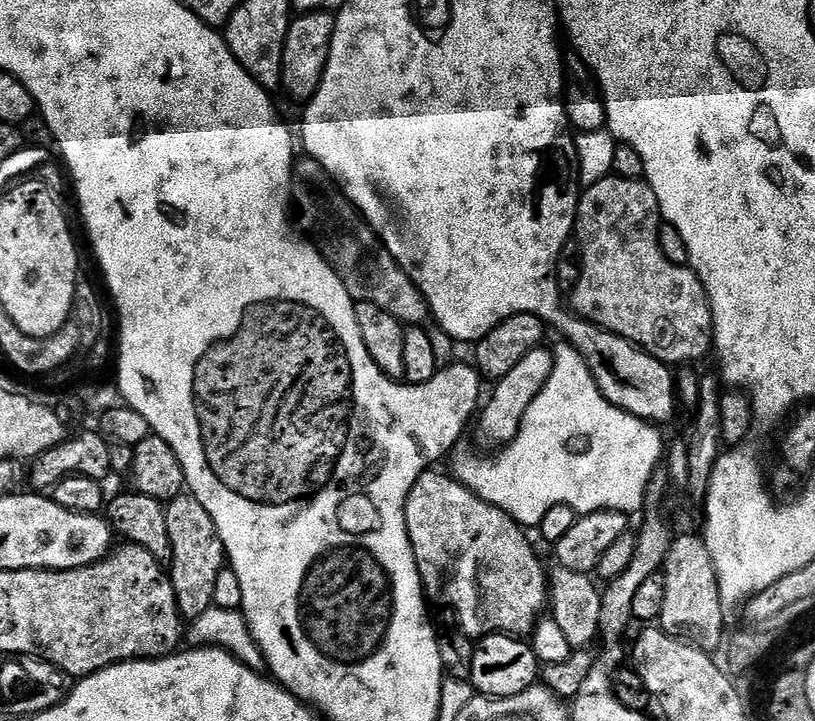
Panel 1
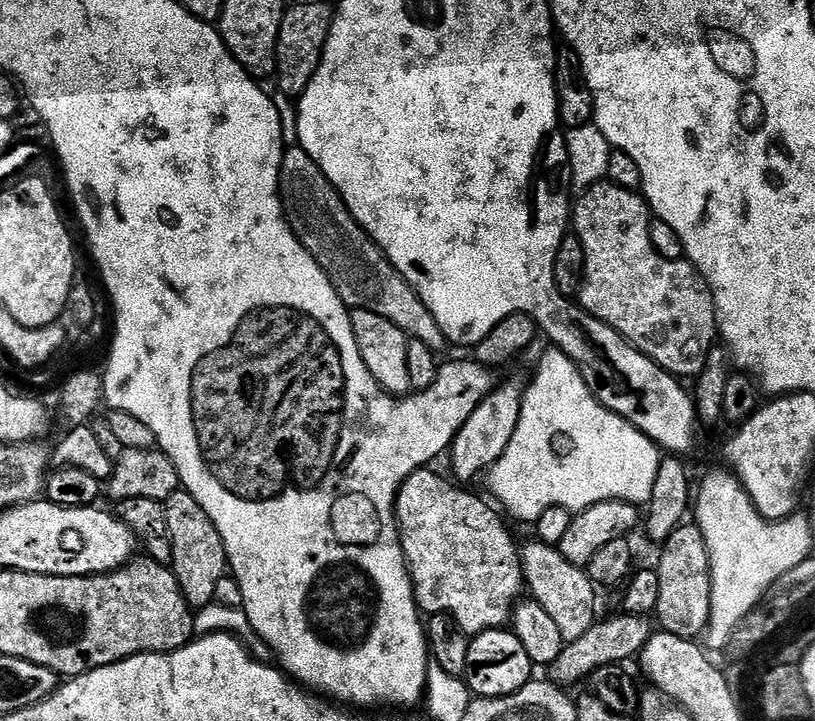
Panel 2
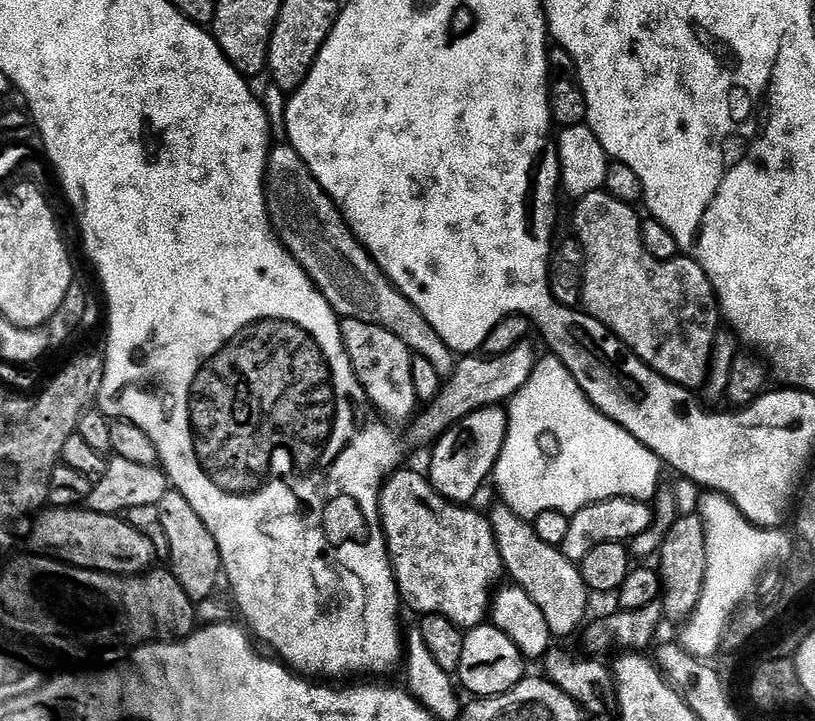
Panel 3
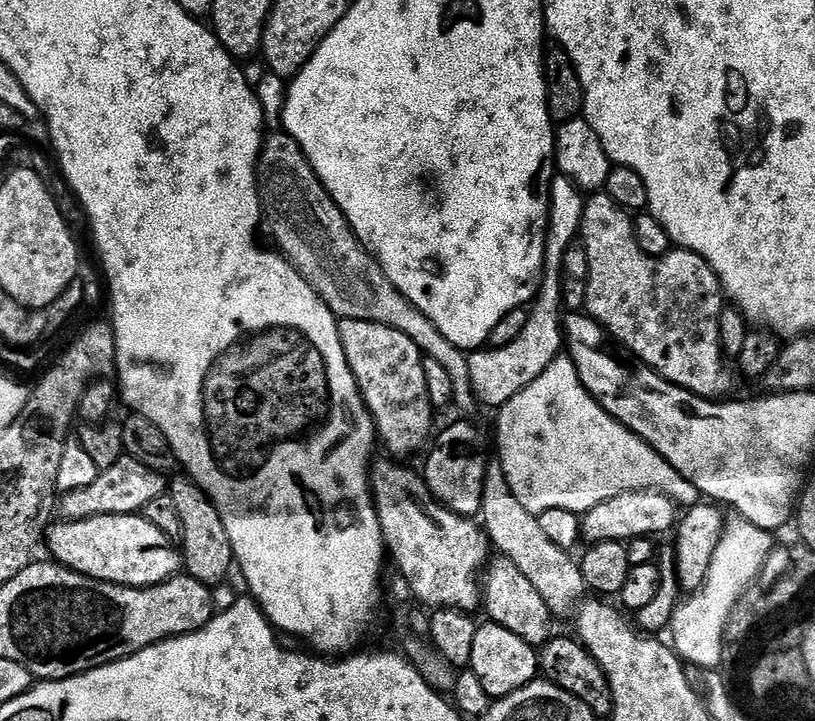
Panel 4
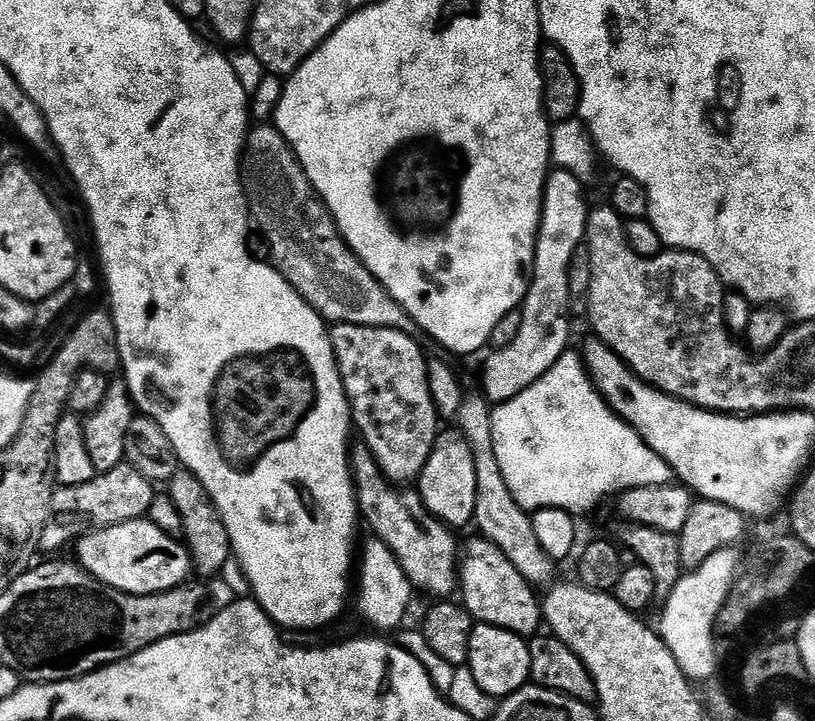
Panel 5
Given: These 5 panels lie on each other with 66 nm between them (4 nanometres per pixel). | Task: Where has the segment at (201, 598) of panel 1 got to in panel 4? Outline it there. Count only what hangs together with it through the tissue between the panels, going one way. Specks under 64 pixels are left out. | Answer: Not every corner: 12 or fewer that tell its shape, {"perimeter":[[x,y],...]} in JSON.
{"perimeter":[[191,479],[171,481],[187,575],[209,586],[233,571],[220,510]]}

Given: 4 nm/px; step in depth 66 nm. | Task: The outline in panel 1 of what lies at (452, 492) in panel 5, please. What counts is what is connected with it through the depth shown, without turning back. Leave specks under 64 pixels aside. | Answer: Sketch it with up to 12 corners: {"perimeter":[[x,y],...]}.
{"perimeter":[[537,346],[495,381],[476,436],[499,450],[549,380],[554,356]]}

